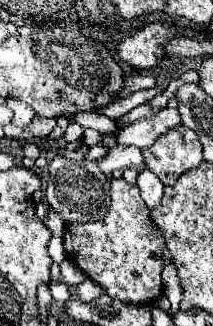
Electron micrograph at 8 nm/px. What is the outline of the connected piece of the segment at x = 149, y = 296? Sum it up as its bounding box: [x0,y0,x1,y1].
[64,179,164,305]

